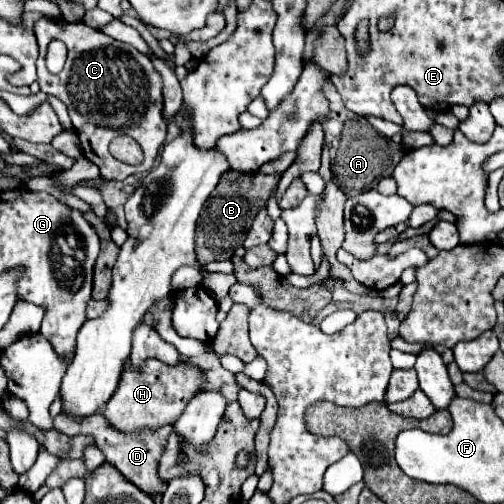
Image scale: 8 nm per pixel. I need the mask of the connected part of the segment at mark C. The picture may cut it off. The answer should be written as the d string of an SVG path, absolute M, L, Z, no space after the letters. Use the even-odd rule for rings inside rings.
M42 18L36 22L34 32L39 47L40 90L44 94L60 98L66 104L84 156L94 162L100 168L102 178L108 180L124 180L130 174L148 172L154 166L158 148L166 138L166 120L162 114L162 78L156 72L152 60L138 52L134 46L118 42L102 30L96 30L84 22L58 26ZM53 39L62 40L68 46L68 60L60 74L50 74L45 64L47 47ZM120 134L128 134L136 142L140 142L144 150L144 162L140 166L124 164L108 152L108 144Z

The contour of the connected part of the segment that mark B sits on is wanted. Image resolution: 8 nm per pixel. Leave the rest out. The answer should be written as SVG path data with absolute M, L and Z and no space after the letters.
M236 170L224 172L216 190L206 200L196 228L196 256L200 264L232 258L234 250L244 244L246 232L252 226L252 220L266 206L268 198L276 190L278 180L280 180L280 174L264 176L260 172L254 172L254 174L242 174Z

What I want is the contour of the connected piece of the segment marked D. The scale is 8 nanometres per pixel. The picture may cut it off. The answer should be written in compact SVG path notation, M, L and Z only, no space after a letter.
M58 414L56 420L54 420L54 426L68 434L68 436L76 436L76 434L88 434L96 440L96 446L104 452L106 460L116 464L116 468L132 482L136 484L140 490L148 492L148 494L158 494L162 496L168 482L164 482L158 474L158 464L160 464L160 458L164 454L164 448L166 448L166 442L168 442L168 436L172 434L172 426L164 426L160 430L156 430L156 434L116 434L116 430L112 430L102 418L100 414L96 414L96 418L88 418L88 422L68 422L68 418L64 418L64 414Z

